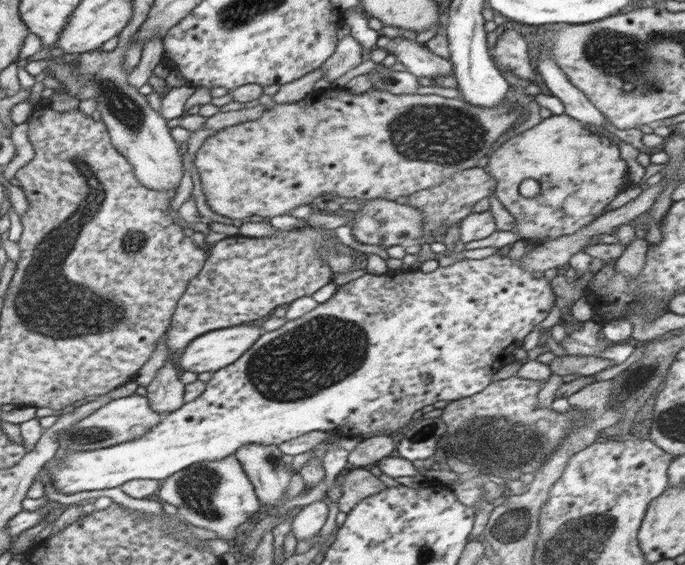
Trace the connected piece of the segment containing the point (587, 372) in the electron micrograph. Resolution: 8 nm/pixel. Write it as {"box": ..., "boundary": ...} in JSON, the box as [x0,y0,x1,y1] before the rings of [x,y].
{"box":[548,356,614,377],"boundary":[[[572,356],[556,357],[548,366],[554,374],[559,374],[561,377],[567,374],[577,374],[580,377],[592,376],[614,366],[613,360],[605,359],[604,357],[596,356]]]}

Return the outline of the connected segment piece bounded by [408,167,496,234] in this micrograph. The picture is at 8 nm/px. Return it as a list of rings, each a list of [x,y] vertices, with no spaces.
[[[473,167],[462,170],[442,181],[440,185],[416,192],[409,197],[409,204],[420,210],[425,216],[425,234],[432,234],[438,228],[450,228],[456,222],[466,218],[473,212],[474,205],[493,194],[496,180],[486,172],[485,168]]]

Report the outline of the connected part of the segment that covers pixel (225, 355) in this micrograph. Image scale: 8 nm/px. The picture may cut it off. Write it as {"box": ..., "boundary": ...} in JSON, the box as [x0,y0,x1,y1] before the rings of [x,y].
{"box":[176,324,263,374],"boundary":[[[240,324],[240,326],[236,327],[207,332],[199,336],[199,338],[194,339],[191,343],[188,343],[178,354],[176,358],[179,370],[181,373],[190,370],[190,372],[196,372],[197,374],[219,371],[221,368],[238,362],[258,342],[261,336],[263,335],[260,326],[252,326],[252,324]]]}

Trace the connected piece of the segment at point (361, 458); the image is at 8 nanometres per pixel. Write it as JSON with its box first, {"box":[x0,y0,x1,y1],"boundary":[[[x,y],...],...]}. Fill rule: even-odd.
{"box":[347,435,397,468],"boundary":[[[376,435],[362,439],[358,445],[349,452],[347,461],[351,468],[370,468],[379,460],[390,456],[397,445],[397,437],[394,435]]]}

